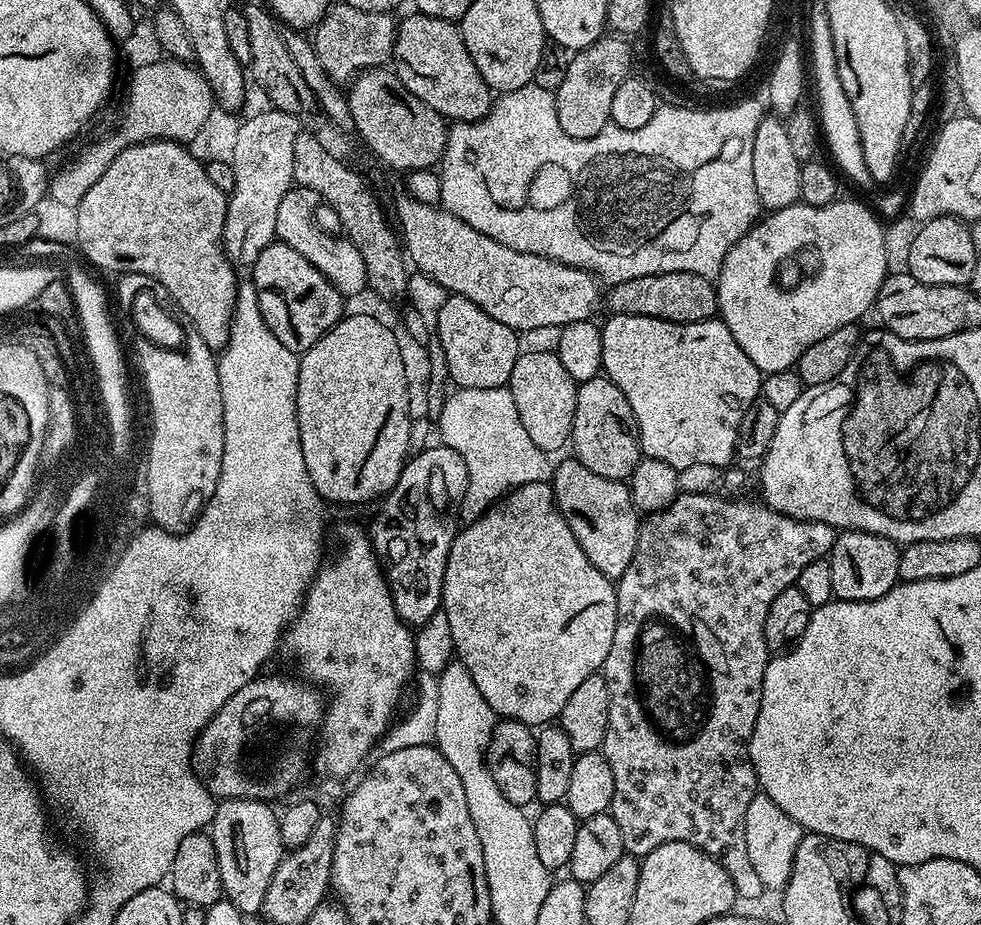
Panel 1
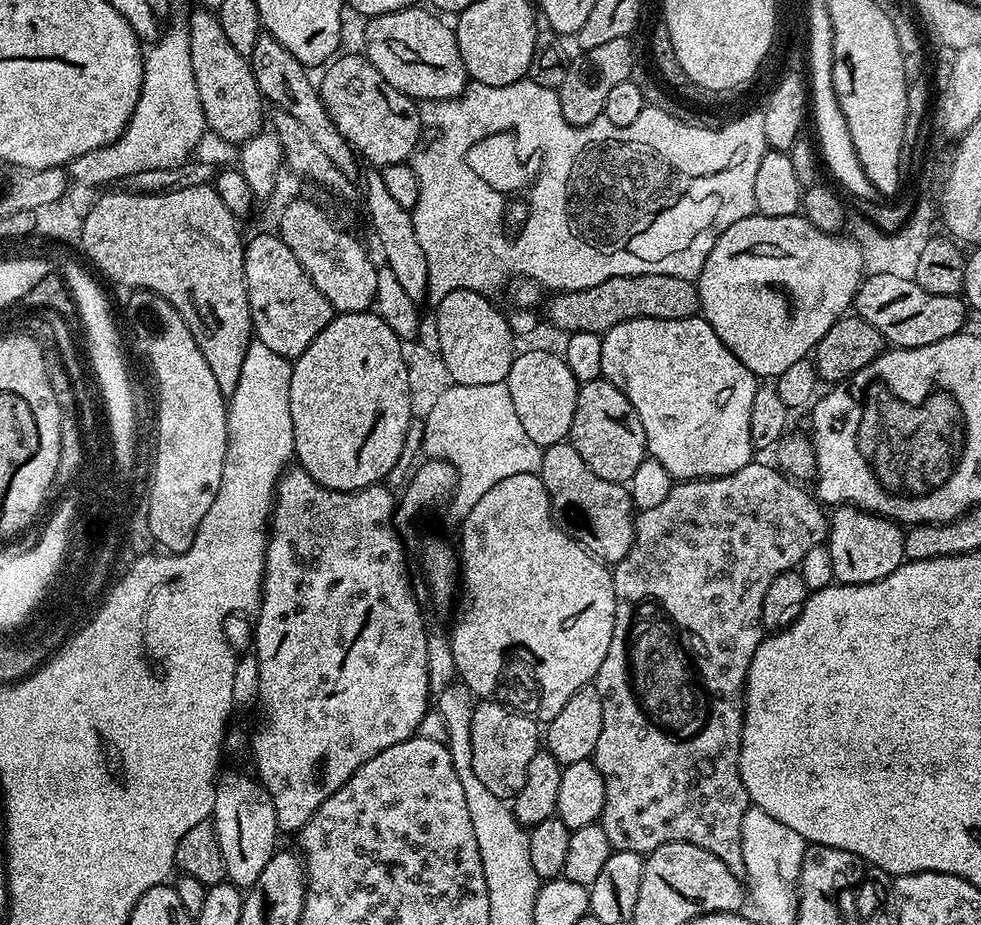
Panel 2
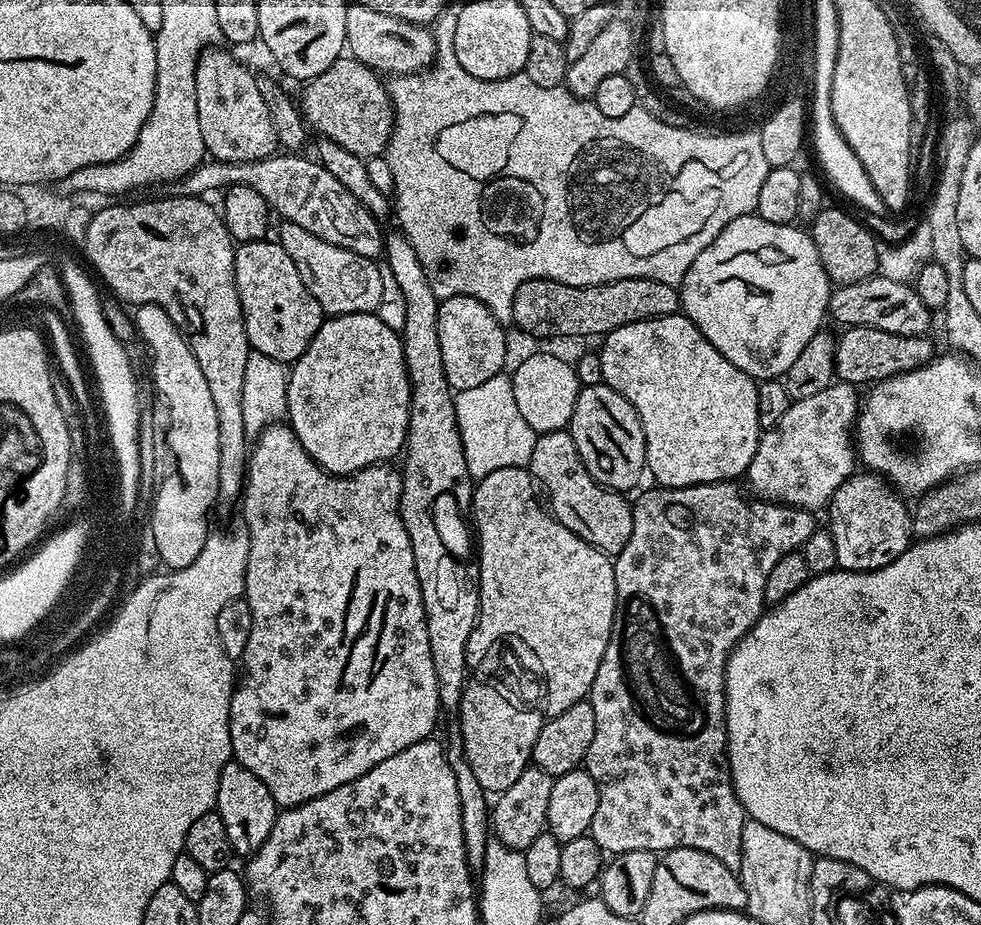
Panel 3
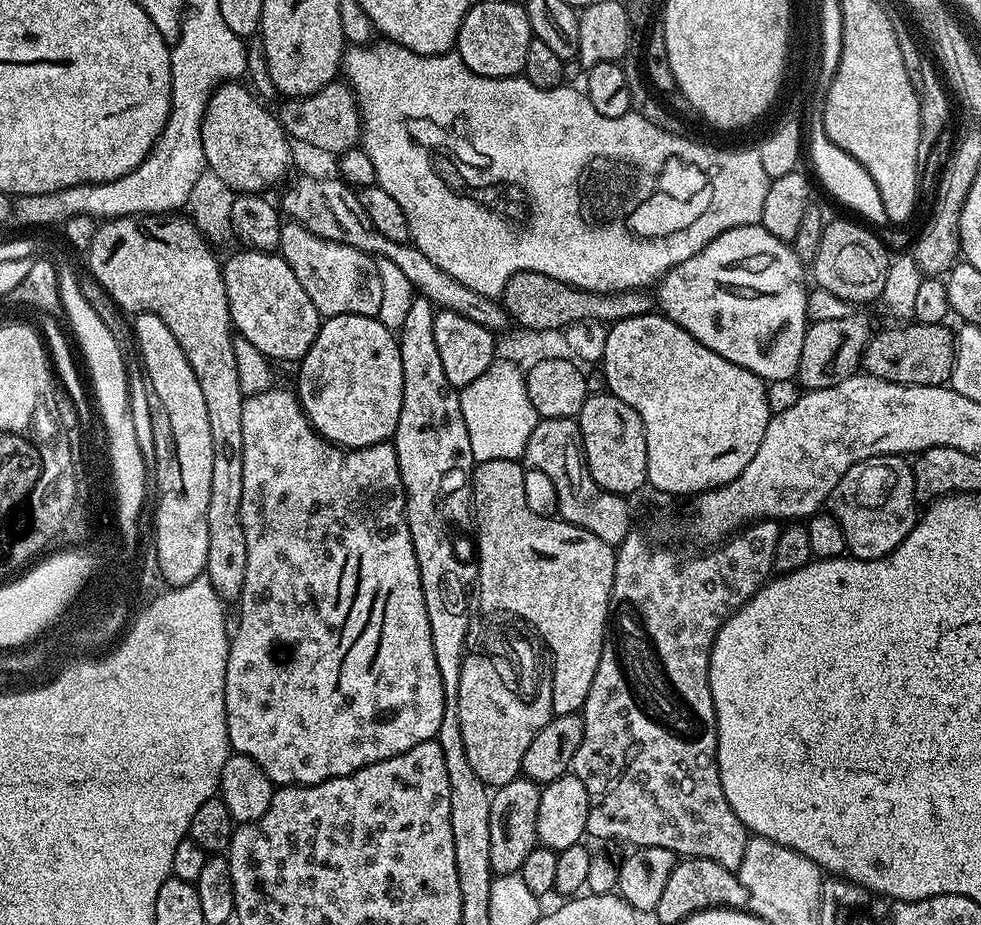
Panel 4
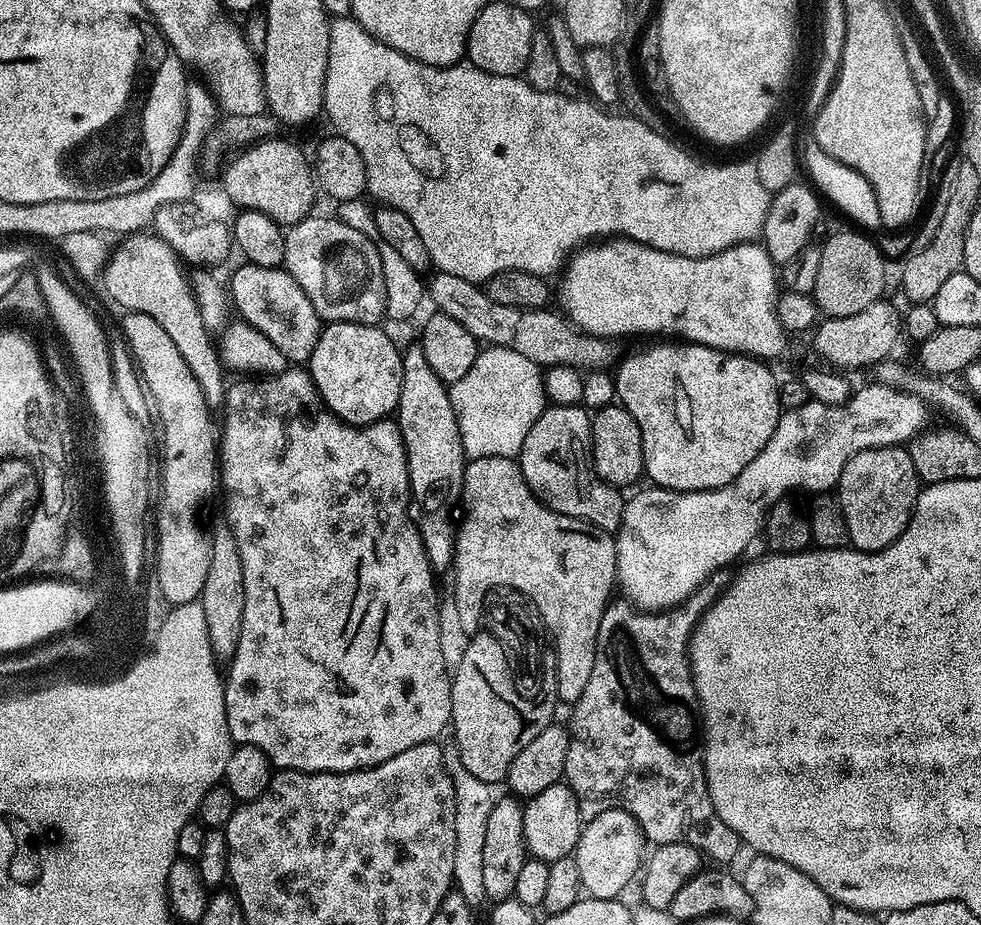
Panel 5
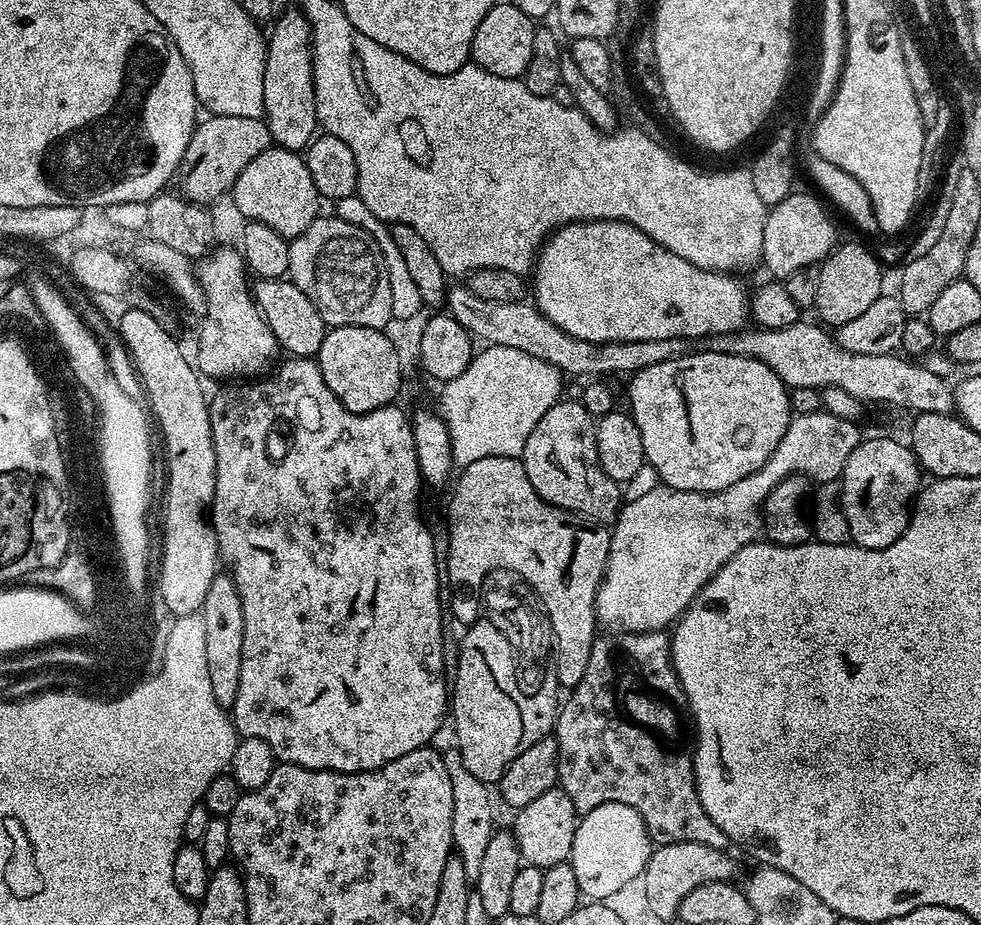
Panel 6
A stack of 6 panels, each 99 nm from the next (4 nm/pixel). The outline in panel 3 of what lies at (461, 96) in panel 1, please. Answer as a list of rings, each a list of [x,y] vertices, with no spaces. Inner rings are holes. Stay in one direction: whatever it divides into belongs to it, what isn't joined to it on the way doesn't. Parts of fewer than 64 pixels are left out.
[[[351,3],[346,14],[345,47],[349,55],[377,73],[387,75],[408,75],[431,67],[435,61],[437,39],[423,25],[406,23],[392,15],[374,11],[372,7]]]

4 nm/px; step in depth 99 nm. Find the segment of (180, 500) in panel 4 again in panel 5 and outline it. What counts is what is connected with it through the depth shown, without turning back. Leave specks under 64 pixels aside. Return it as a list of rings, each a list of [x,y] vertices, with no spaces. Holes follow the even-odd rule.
[[[128,312],[122,321],[128,349],[144,366],[144,376],[152,384],[154,399],[160,399],[164,419],[164,497],[156,516],[156,580],[168,592],[170,604],[190,604],[200,599],[200,591],[210,570],[210,546],[206,528],[200,525],[200,511],[218,488],[218,428],[212,425],[213,409],[202,398],[198,378],[190,374],[186,358],[174,346],[170,334],[150,318],[150,314]]]

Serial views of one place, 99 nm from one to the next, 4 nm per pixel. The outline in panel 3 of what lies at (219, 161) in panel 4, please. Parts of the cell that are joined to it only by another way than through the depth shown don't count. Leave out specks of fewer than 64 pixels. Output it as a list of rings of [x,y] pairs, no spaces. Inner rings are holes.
[[[214,46],[206,50],[198,60],[196,67],[196,93],[198,94],[198,127],[202,129],[202,142],[204,143],[205,153],[212,160],[225,160],[226,162],[246,163],[248,161],[266,159],[277,151],[276,135],[274,134],[274,126],[270,123],[270,110],[266,106],[266,102],[262,102],[262,93],[258,90],[258,82],[256,81],[257,73],[251,72],[246,65],[240,60],[235,60],[228,52],[223,52],[223,47]]]

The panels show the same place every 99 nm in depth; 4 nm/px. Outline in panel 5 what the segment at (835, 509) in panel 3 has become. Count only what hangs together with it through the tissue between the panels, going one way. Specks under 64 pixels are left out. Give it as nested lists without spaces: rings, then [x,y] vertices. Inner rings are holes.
[[[907,447],[871,448],[854,454],[846,462],[838,485],[851,547],[857,552],[881,552],[892,545],[906,530],[921,487],[920,475],[914,470],[914,462],[910,462]]]

